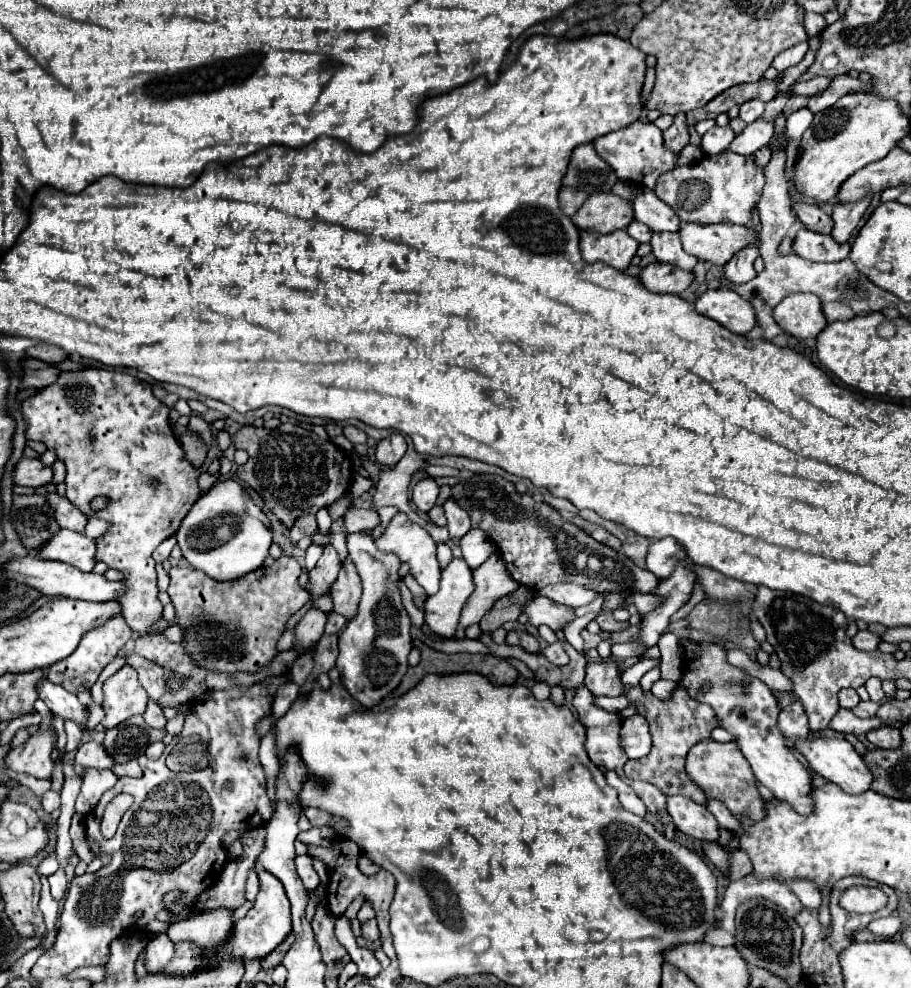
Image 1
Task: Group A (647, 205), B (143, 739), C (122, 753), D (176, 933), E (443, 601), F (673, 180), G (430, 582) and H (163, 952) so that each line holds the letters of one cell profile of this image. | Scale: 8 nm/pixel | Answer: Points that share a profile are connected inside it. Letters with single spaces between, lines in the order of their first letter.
A
B C
D
E
F
G
H

